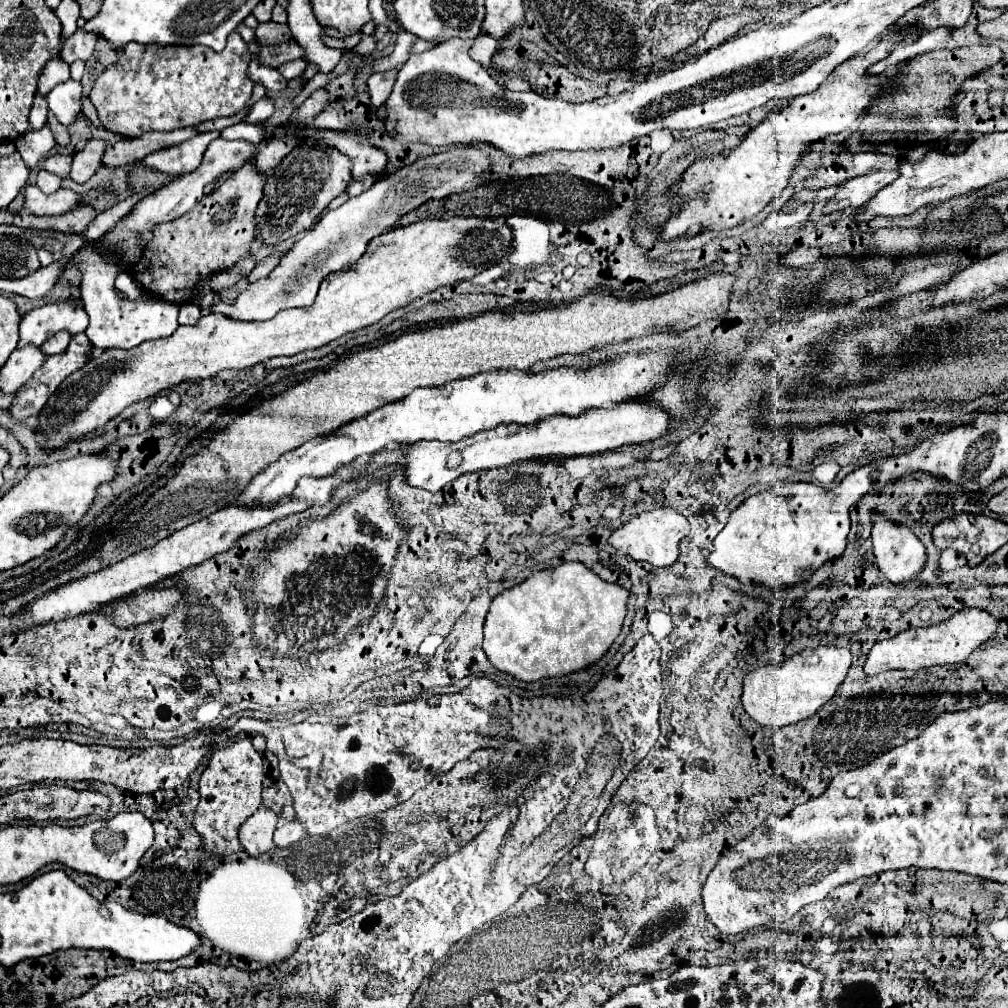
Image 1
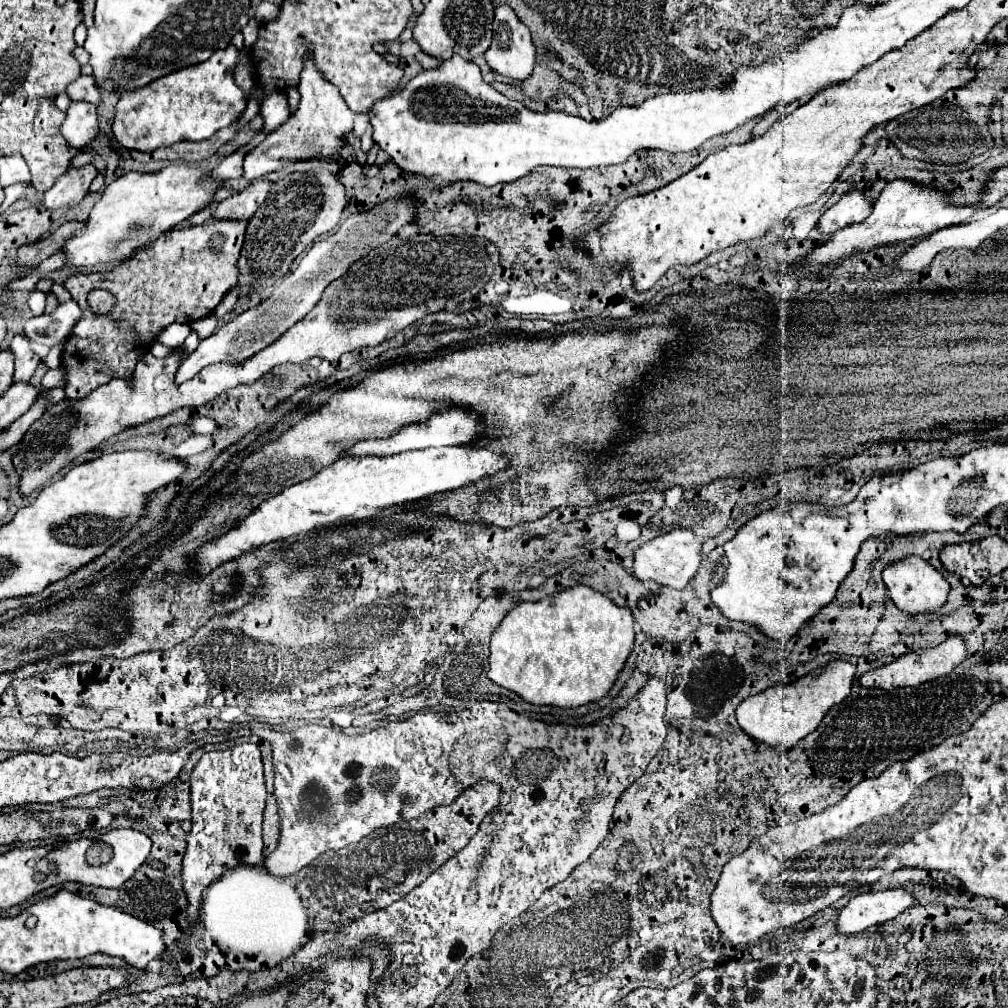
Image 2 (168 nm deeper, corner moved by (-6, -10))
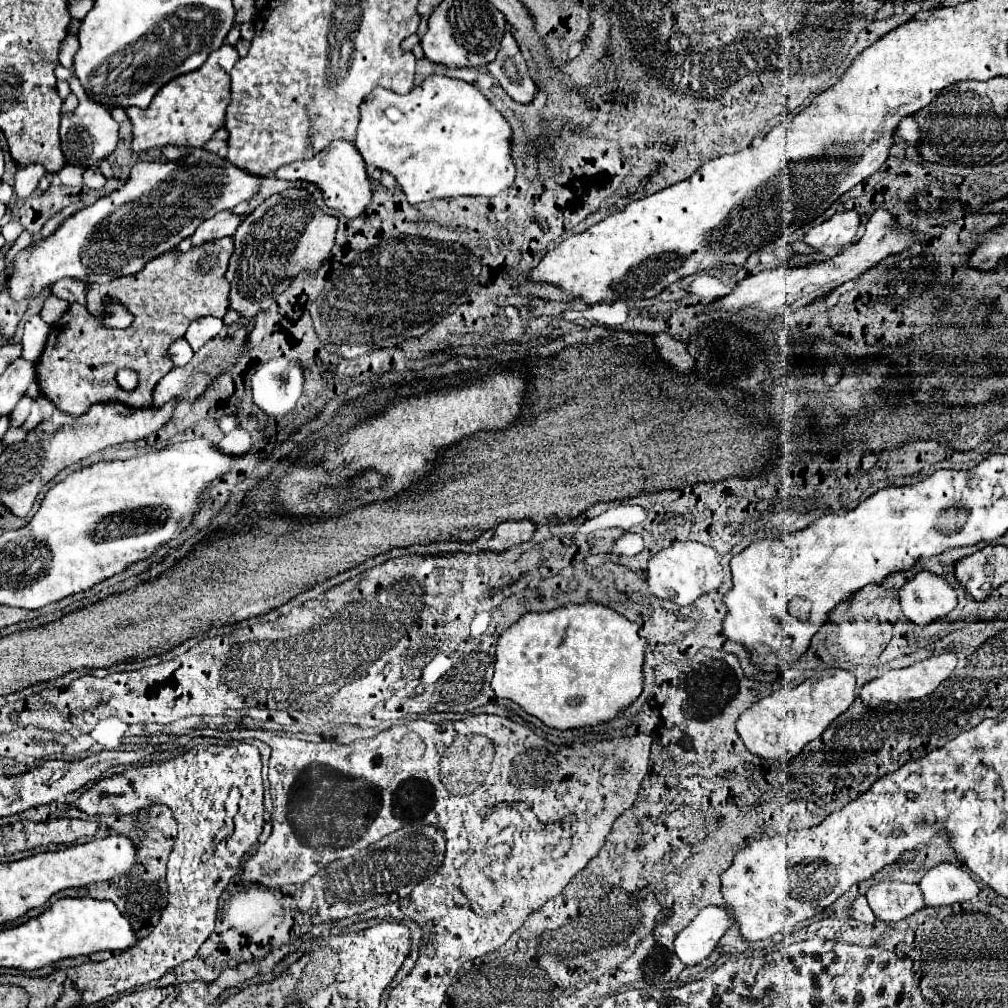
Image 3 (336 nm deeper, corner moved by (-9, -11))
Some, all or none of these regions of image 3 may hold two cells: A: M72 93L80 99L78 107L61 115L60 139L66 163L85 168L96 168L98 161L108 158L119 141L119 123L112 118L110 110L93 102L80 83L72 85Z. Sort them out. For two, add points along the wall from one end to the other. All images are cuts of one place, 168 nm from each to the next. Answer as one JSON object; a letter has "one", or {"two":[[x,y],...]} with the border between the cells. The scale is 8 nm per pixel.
{"A":"one"}

